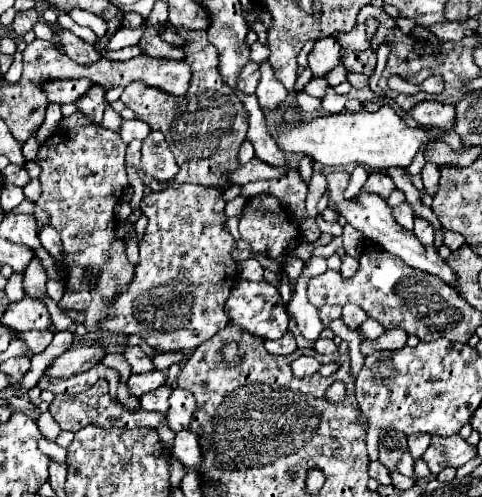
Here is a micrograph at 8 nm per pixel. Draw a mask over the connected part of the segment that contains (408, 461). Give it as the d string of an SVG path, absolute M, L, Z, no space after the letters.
M405 452L405 456L401 456L401 462L399 462L399 472L407 478L413 478L417 480L417 474L415 474L415 468L413 468L413 458L409 452Z

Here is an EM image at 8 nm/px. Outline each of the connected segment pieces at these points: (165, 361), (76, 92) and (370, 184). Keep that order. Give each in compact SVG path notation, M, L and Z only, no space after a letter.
M157 354L153 356L153 364L159 368L159 370L165 370L169 368L173 362L181 362L185 358L185 354L179 354L179 356L163 356L163 354Z
M57 80L55 84L47 84L43 88L47 92L49 102L55 104L75 104L81 96L85 96L91 88L91 80Z
M371 172L363 188L367 192L379 194L381 198L387 198L395 190L395 184L393 184L393 178L387 172Z

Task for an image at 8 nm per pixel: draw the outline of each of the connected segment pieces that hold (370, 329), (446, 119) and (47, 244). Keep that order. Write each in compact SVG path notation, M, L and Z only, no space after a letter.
M369 318L369 320L365 320L365 322L361 324L361 332L363 332L369 340L379 338L383 330L385 330L385 328L383 328L383 324L379 324L379 322L377 322L377 320L373 320L373 318Z
M425 100L425 102L419 102L413 108L409 108L407 116L417 120L419 124L433 124L439 128L447 128L447 126L451 126L451 120L455 120L455 106Z
M39 226L39 240L43 244L43 248L55 258L59 260L59 234L55 232L55 228L47 226Z

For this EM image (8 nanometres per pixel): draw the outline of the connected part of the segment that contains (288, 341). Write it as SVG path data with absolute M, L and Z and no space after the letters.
M285 332L285 336L281 336L279 340L267 340L267 342L265 342L265 348L267 348L267 352L277 354L277 356L293 354L293 352L297 350L295 336L293 336L293 332Z

